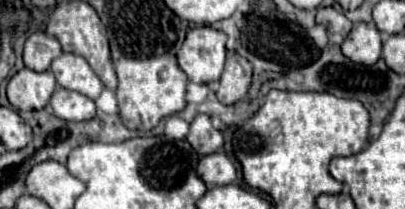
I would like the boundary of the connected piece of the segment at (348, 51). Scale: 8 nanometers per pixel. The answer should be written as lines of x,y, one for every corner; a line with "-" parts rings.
358,23
344,39
342,53
358,65
374,65
382,53
380,31
372,23

